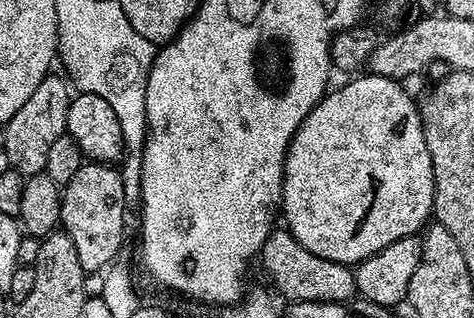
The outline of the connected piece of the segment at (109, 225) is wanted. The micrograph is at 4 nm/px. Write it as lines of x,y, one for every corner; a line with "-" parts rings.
82,161
79,172
61,191
61,226
75,240
79,264
86,272
118,261
117,253
125,242
125,209
121,170
107,162

